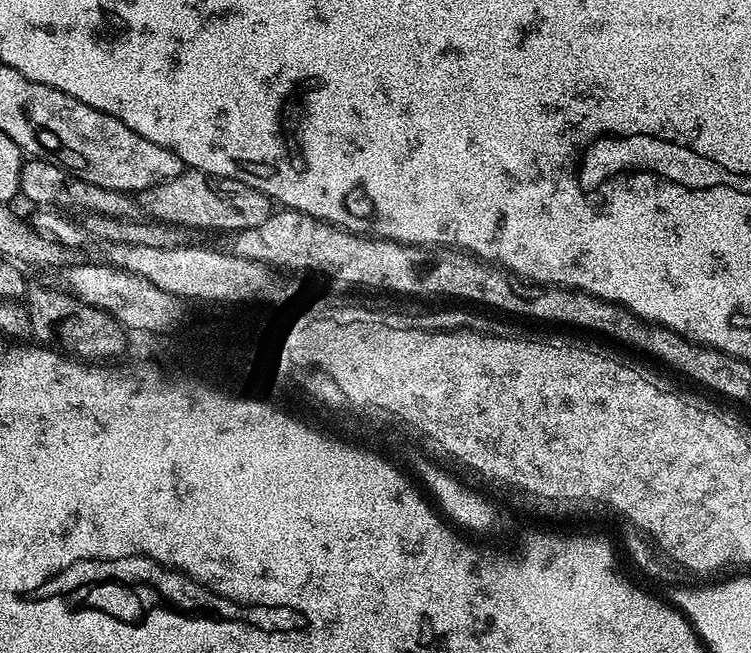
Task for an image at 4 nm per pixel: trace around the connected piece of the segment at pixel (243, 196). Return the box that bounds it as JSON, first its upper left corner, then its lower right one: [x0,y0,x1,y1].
[138,170,274,234]

